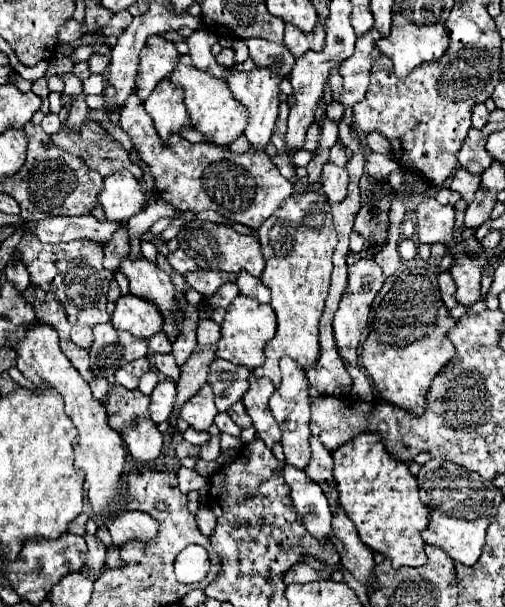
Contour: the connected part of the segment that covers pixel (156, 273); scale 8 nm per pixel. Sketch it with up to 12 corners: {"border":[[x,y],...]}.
{"border":[[144,258],[122,260],[134,296],[156,304],[162,332],[176,342],[176,290],[170,276]]}

